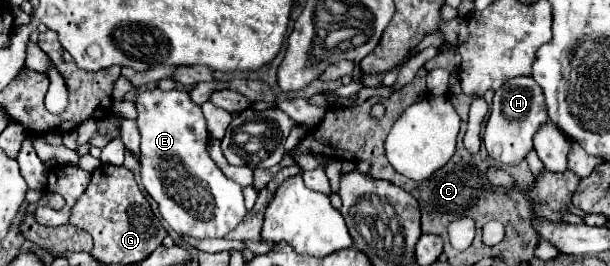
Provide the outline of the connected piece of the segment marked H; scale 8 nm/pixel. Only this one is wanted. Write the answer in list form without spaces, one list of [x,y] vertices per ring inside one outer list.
[[[518,76],[502,84],[492,102],[490,118],[484,128],[484,146],[490,154],[490,158],[502,162],[502,164],[518,164],[526,158],[526,154],[532,150],[532,138],[538,128],[548,122],[546,116],[546,104],[542,100],[542,90],[530,76]]]

